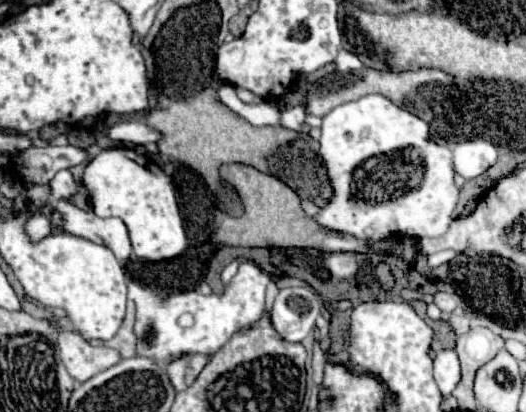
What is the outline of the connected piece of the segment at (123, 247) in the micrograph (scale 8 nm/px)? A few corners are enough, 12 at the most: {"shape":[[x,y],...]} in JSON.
{"shape":[[67,198],[55,202],[63,228],[105,244],[119,262],[133,246],[123,220],[99,218]]}

